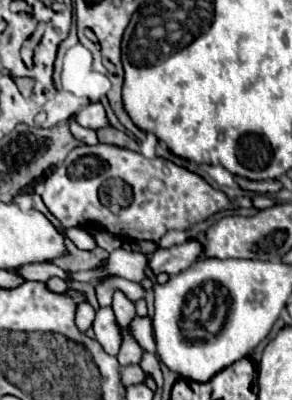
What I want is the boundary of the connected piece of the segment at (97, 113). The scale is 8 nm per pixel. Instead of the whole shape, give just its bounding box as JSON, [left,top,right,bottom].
[75,103,109,129]

